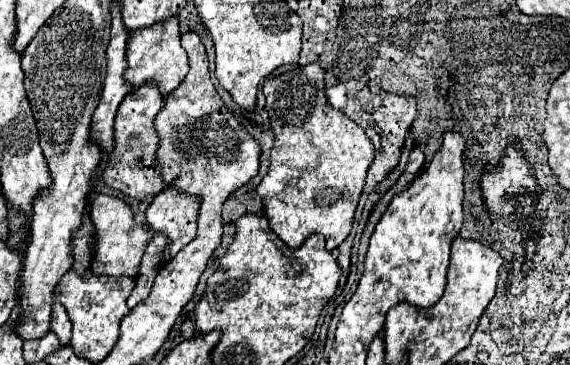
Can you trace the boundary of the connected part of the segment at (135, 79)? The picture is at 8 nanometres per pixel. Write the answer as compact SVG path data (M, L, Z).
M177 16L167 18L163 22L157 22L149 28L141 28L135 30L129 38L129 46L127 46L127 72L125 78L129 80L129 84L133 88L141 86L143 82L157 82L159 90L163 96L167 96L171 90L175 90L183 78L187 76L189 64L187 64L187 54L181 48L181 32L179 32L179 20Z

